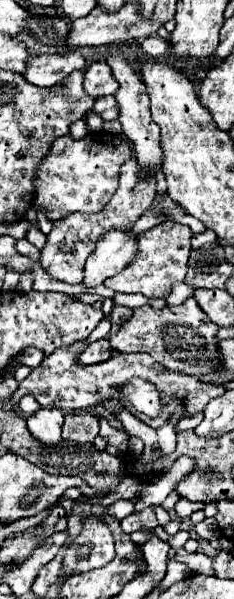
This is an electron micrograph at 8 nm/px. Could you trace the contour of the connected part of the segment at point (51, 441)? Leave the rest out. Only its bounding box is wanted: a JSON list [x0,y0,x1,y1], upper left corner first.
[27,409,65,445]

